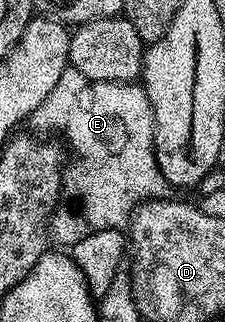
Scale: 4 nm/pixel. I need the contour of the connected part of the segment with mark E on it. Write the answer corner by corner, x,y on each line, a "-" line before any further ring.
70,67
59,75
59,83
55,83
51,95
47,95
47,99
43,99
43,103
33,112
32,124
62,133
68,152
77,156
74,161
72,158
68,162
64,170
61,202
53,210
47,226
54,242
62,241
65,247
72,247
93,232
108,228
124,230
132,222
133,212
139,205
164,198
168,194
165,192
170,192
171,186
153,153
153,108
149,93
139,86
127,81
92,81
78,69

